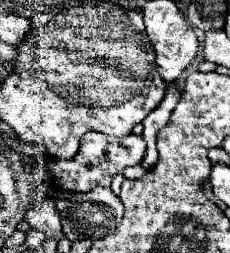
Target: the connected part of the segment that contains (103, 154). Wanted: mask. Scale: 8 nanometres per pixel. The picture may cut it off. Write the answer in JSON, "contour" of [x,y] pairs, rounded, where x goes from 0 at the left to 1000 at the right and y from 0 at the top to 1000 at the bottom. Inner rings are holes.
{"contour":[[[378,526],[352,549],[352,581],[343,605],[300,628],[300,636],[265,636],[265,628],[183,632],[170,656],[200,672],[239,723],[265,747],[291,755],[396,755],[413,731],[439,739],[474,739],[483,731],[483,700],[500,684],[526,684],[543,660],[561,652],[604,652],[604,636],[630,613],[630,557],[604,534],[552,534],[552,542],[491,542],[491,534],[448,534],[448,526]]]}

